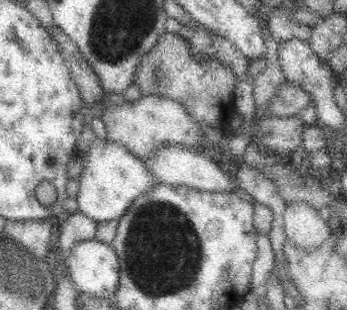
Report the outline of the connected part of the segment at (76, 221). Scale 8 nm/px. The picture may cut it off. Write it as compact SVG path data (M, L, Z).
M78 211L73 212L66 221L60 225L61 235L57 243L59 254L66 259L68 251L85 238L95 237L98 221L95 221Z

